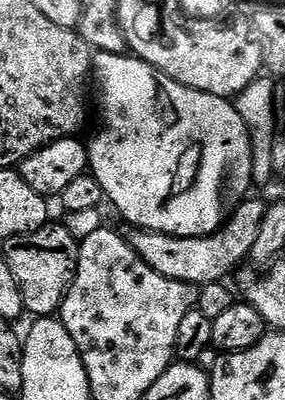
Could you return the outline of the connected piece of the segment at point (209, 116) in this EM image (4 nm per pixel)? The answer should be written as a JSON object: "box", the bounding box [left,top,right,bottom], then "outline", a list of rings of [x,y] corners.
{"box":[88,53,253,237],"outline":[[[93,53],[93,72],[95,85],[101,88],[101,109],[105,112],[105,129],[97,133],[97,138],[88,142],[89,169],[93,177],[99,179],[103,187],[108,204],[114,205],[130,222],[130,226],[138,229],[150,229],[156,233],[166,233],[176,237],[206,237],[208,233],[221,228],[226,216],[227,208],[236,206],[246,196],[245,193],[253,181],[253,148],[249,142],[249,128],[243,123],[236,104],[230,98],[211,95],[203,91],[195,91],[151,67],[151,63],[125,53]]]}

